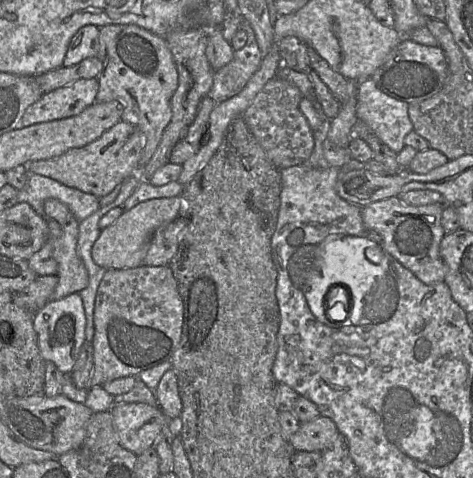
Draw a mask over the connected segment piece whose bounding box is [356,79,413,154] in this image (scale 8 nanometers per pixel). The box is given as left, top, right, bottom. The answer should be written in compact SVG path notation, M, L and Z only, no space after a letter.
M371 79L357 84L358 121L368 126L396 154L405 147L405 137L413 131L408 108L409 104L388 96Z

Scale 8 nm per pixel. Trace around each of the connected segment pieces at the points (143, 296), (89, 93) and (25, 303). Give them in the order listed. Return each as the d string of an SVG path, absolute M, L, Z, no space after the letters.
M139 266L106 269L97 289L94 305L93 369L89 387L138 374L170 361L182 334L183 304L177 281L169 266Z
M91 78L45 93L25 110L18 128L75 116L96 102L98 90L98 79Z
M56 275L38 276L25 289L12 292L13 302L28 312L36 313L50 301L57 283Z

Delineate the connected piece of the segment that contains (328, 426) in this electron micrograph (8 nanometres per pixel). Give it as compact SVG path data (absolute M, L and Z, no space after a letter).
M321 416L301 423L300 428L289 438L294 451L323 452L338 436L338 429L334 421Z

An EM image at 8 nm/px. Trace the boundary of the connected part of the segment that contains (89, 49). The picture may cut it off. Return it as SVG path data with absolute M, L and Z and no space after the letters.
M86 25L78 30L71 39L63 66L71 67L81 61L97 57L100 50L100 29L94 25Z

